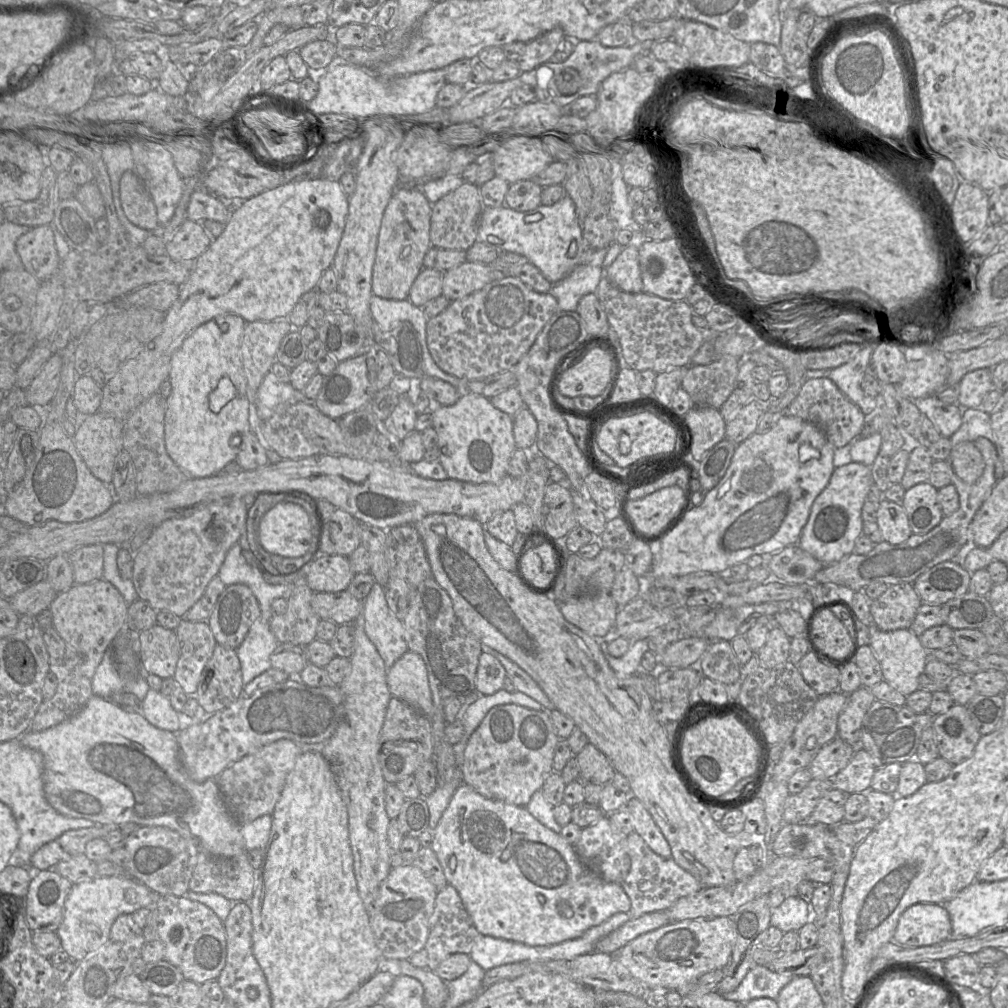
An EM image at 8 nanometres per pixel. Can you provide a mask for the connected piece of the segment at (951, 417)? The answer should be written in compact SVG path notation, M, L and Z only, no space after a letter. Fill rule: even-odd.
M930 395L927 397L924 397L922 399L916 399L914 400L914 404L916 407L920 410L920 412L928 417L932 423L935 425L939 433L941 434L942 437L945 438L950 438L961 426L962 424L962 409L969 409L969 408L961 408L957 403L955 404L946 404L941 402L936 398L935 395Z

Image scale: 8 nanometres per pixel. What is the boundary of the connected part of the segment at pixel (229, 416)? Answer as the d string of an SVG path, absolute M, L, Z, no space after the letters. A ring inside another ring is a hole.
M235 314L218 316L197 327L171 357L168 378L171 393L166 399L164 440L168 455L188 478L217 475L227 464L235 461L238 454L238 447L230 444L231 438L253 431L247 380L240 358L240 343L246 323ZM222 377L231 380L236 396L215 413L209 408L208 397Z

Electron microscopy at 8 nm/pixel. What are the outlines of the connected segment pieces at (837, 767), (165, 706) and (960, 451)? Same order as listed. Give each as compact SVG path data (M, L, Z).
M836 737L819 750L807 769L812 779L832 779L847 766L854 752L852 745Z
M149 689L141 702L142 715L153 726L171 732L180 730L178 712L171 706L169 697Z
M973 442L953 446L948 461L956 476L968 484L975 483L985 467L983 457Z

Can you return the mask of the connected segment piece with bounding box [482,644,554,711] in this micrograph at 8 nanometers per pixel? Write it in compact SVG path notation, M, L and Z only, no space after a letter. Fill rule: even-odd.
M482 644L482 651L493 655L502 664L506 671L506 676L512 682L515 691L522 692L539 702L543 709L554 710L551 701L540 686L516 663L484 644Z

